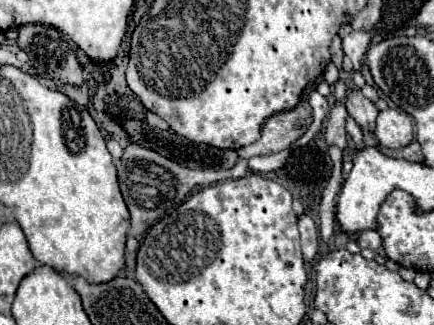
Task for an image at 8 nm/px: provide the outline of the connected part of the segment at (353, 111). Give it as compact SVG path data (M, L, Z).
M352 91L352 93L350 93L350 97L346 99L346 109L348 109L348 115L350 115L362 129L374 131L378 109L376 109L376 105L374 105L370 99L366 99L360 91Z

